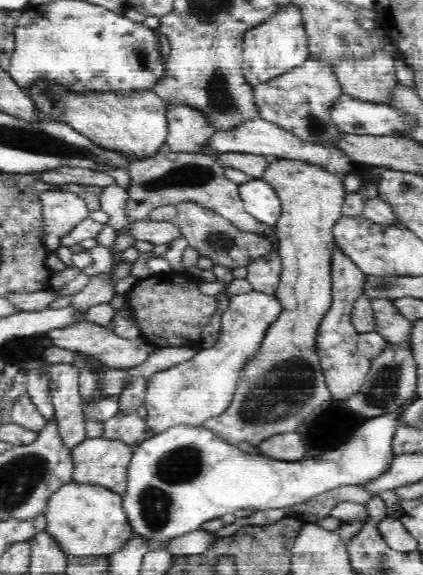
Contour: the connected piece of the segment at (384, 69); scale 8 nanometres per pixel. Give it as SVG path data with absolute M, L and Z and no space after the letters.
M376 49L364 60L338 60L332 64L344 94L369 104L388 104L397 88L395 58Z

